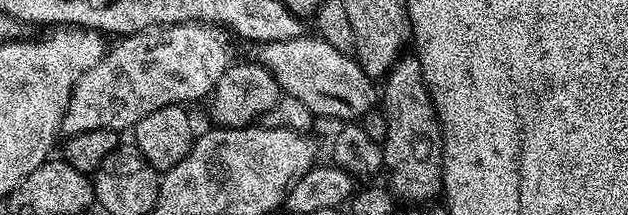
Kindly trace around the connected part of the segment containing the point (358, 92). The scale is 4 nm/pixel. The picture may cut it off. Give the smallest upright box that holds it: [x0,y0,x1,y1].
[257,37,375,120]

